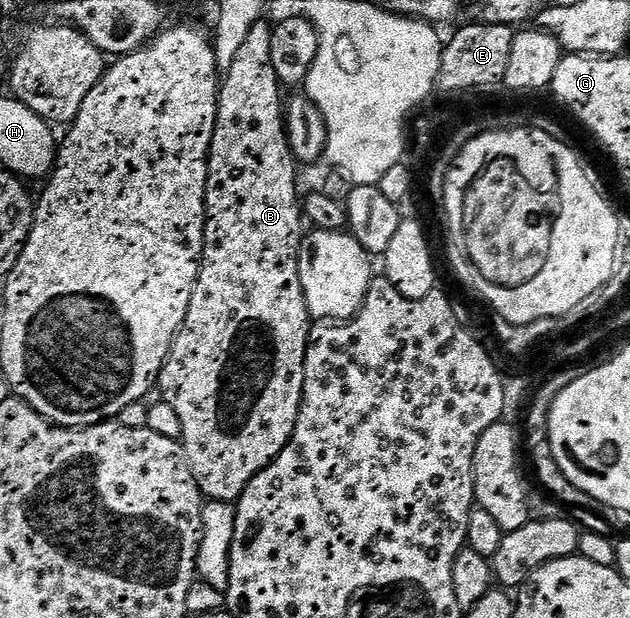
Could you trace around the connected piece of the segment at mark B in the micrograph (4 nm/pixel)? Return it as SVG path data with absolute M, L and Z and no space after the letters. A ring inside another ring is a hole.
M249 24L246 40L238 55L234 55L234 63L223 70L222 80L216 95L216 126L208 152L208 182L206 183L206 199L204 208L204 255L200 259L200 274L194 287L194 295L190 295L190 307L186 311L186 319L176 332L172 350L164 360L160 372L158 391L164 401L174 407L178 419L182 423L180 441L184 446L188 462L192 468L194 479L198 483L201 494L208 501L237 502L246 491L250 479L258 475L286 447L286 443L294 435L294 427L298 423L298 411L304 394L304 368L306 367L306 351L308 350L308 330L310 318L306 299L300 282L298 259L300 258L300 242L306 225L302 220L302 201L296 198L296 169L298 162L292 155L286 128L286 105L280 102L282 83L278 79L278 71L274 71L274 63L270 59L270 39L273 26Z

